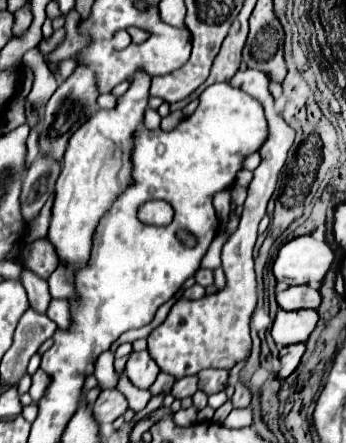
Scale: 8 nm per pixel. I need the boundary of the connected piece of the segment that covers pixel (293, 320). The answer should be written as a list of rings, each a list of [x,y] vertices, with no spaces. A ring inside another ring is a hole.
[[[279,310],[271,328],[271,336],[277,346],[305,342],[313,332],[317,320],[319,316],[315,310],[295,310],[295,312]]]

